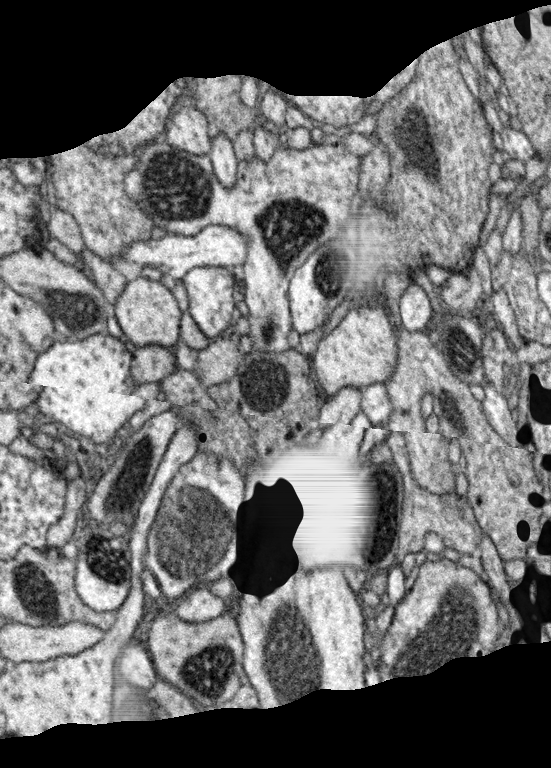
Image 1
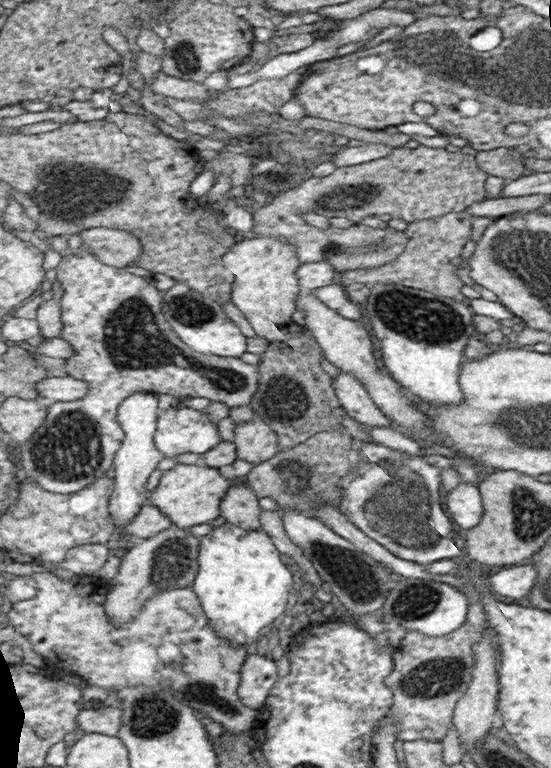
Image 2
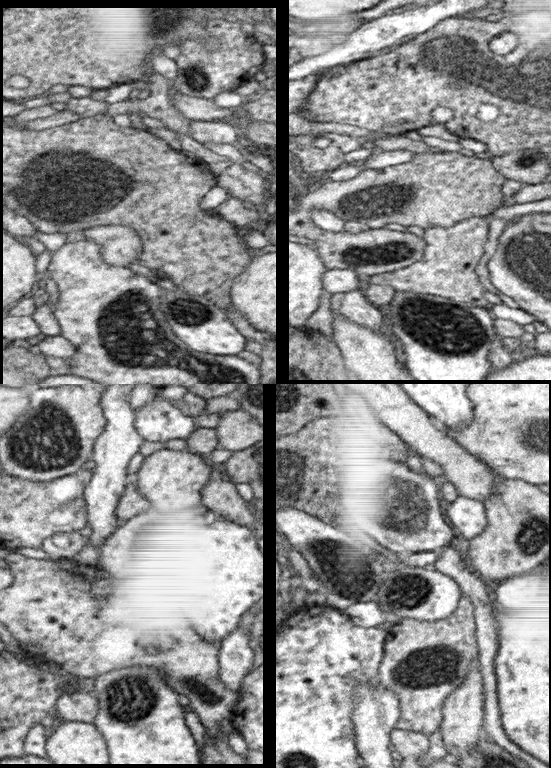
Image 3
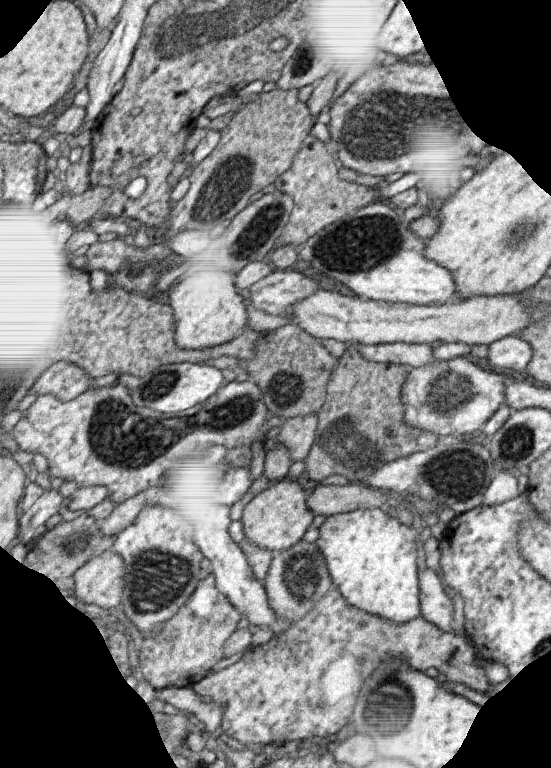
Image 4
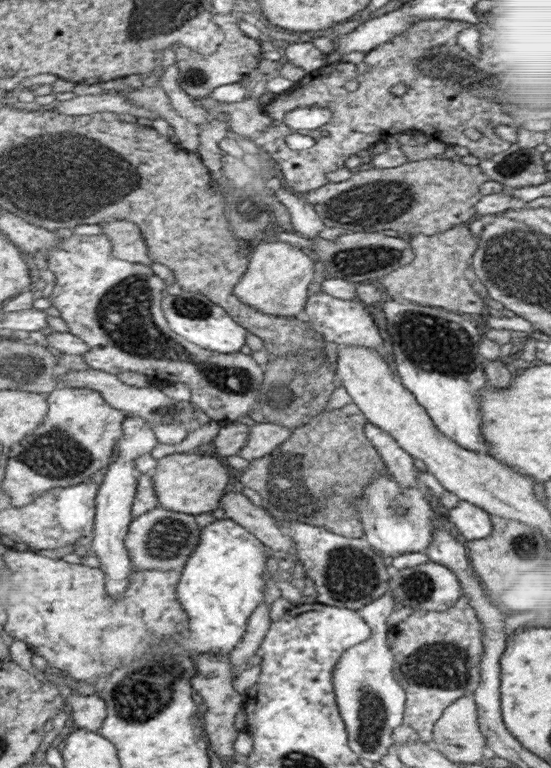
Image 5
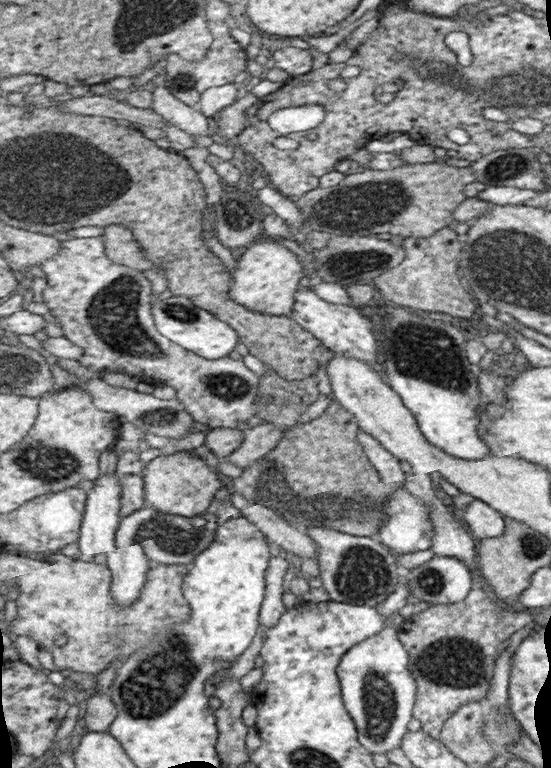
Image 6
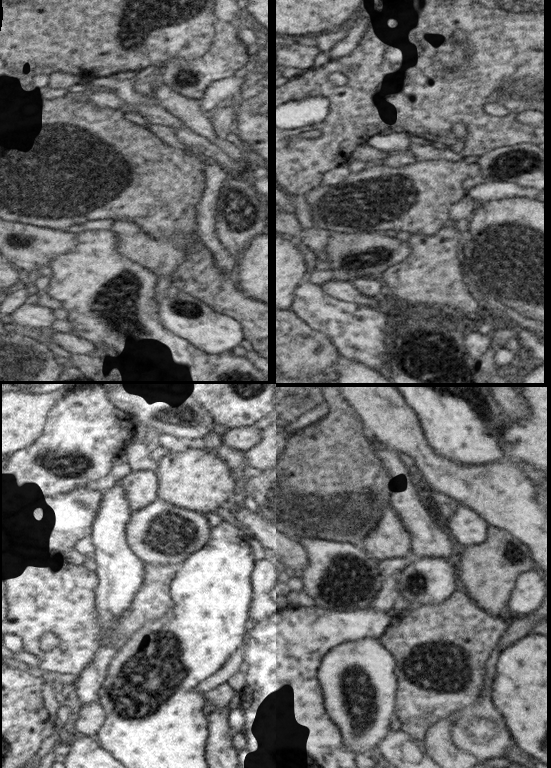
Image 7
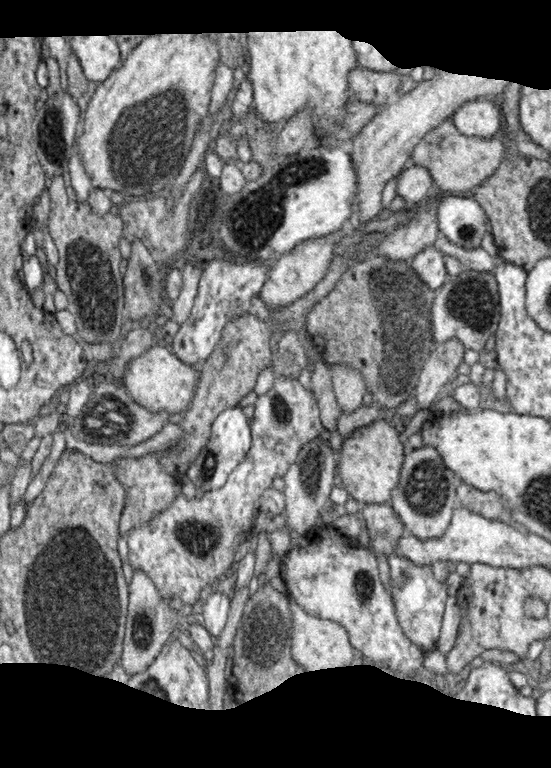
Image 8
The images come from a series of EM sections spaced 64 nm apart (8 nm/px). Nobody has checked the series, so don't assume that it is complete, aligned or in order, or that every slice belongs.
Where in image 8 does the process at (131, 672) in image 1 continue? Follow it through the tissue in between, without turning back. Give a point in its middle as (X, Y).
(482, 118)

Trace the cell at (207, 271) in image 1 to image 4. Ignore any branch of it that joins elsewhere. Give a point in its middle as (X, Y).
(236, 482)

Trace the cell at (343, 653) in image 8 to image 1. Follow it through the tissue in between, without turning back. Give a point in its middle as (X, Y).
(188, 131)

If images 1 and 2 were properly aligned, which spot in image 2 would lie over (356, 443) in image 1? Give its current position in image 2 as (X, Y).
(340, 317)

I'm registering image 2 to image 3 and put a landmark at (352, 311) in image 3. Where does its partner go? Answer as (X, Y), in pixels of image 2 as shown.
(332, 306)

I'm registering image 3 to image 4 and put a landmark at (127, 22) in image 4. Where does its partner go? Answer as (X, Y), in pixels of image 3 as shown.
(422, 12)

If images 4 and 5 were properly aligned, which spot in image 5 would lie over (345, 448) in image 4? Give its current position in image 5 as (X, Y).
(284, 478)

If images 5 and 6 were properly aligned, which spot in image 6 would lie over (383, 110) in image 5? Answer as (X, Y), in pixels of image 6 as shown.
(372, 113)

